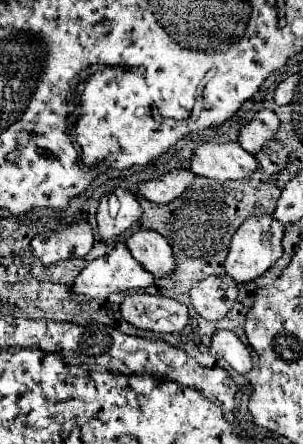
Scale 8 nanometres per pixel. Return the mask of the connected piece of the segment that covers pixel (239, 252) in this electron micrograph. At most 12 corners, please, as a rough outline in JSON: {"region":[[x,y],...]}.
{"region":[[248,217],[224,261],[236,283],[266,273],[282,257],[284,225]]}

